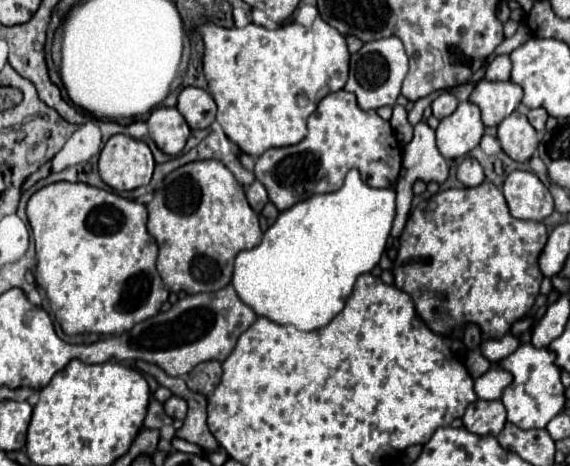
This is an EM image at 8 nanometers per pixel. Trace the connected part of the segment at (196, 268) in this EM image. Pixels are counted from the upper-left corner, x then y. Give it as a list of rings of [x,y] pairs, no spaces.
[[[197,160],[189,162],[171,174],[165,176],[163,186],[153,194],[153,200],[147,204],[149,222],[147,230],[159,244],[157,270],[169,292],[215,292],[225,288],[233,276],[233,260],[241,250],[249,250],[261,242],[259,216],[249,206],[243,186],[219,160]]]

